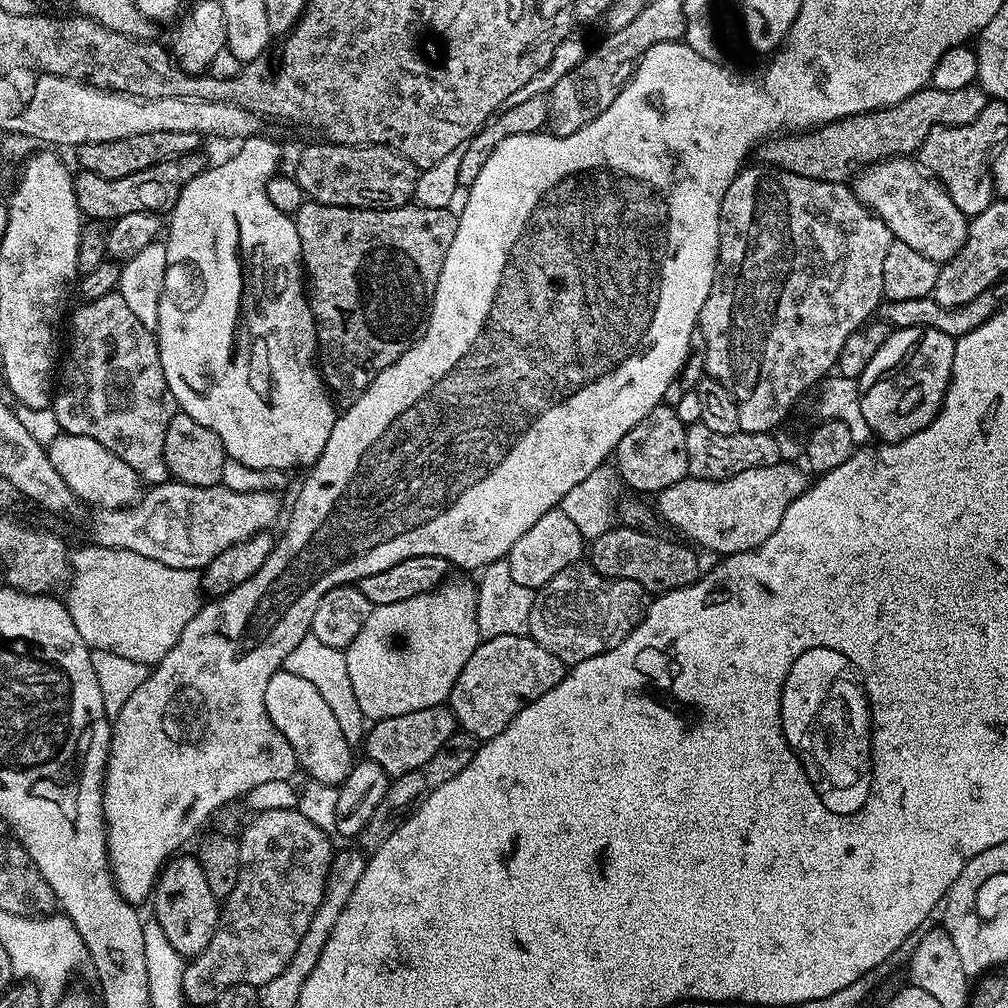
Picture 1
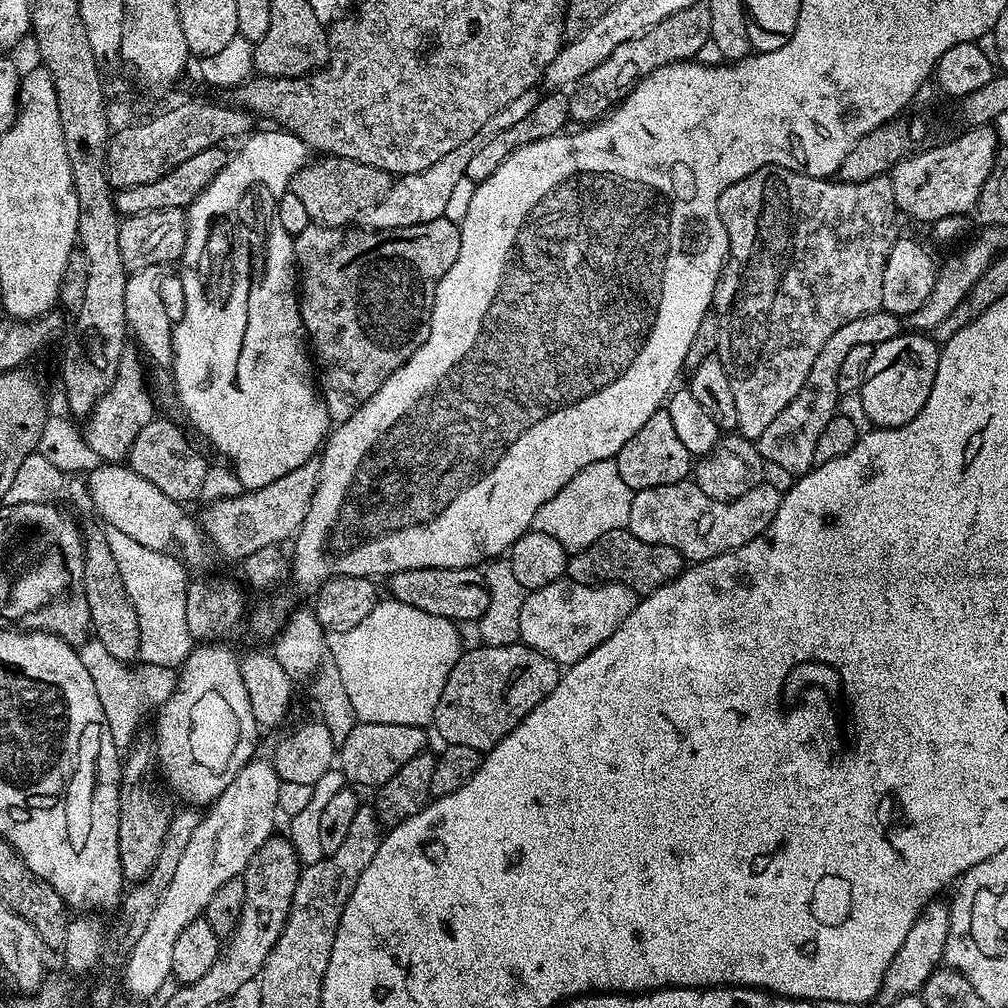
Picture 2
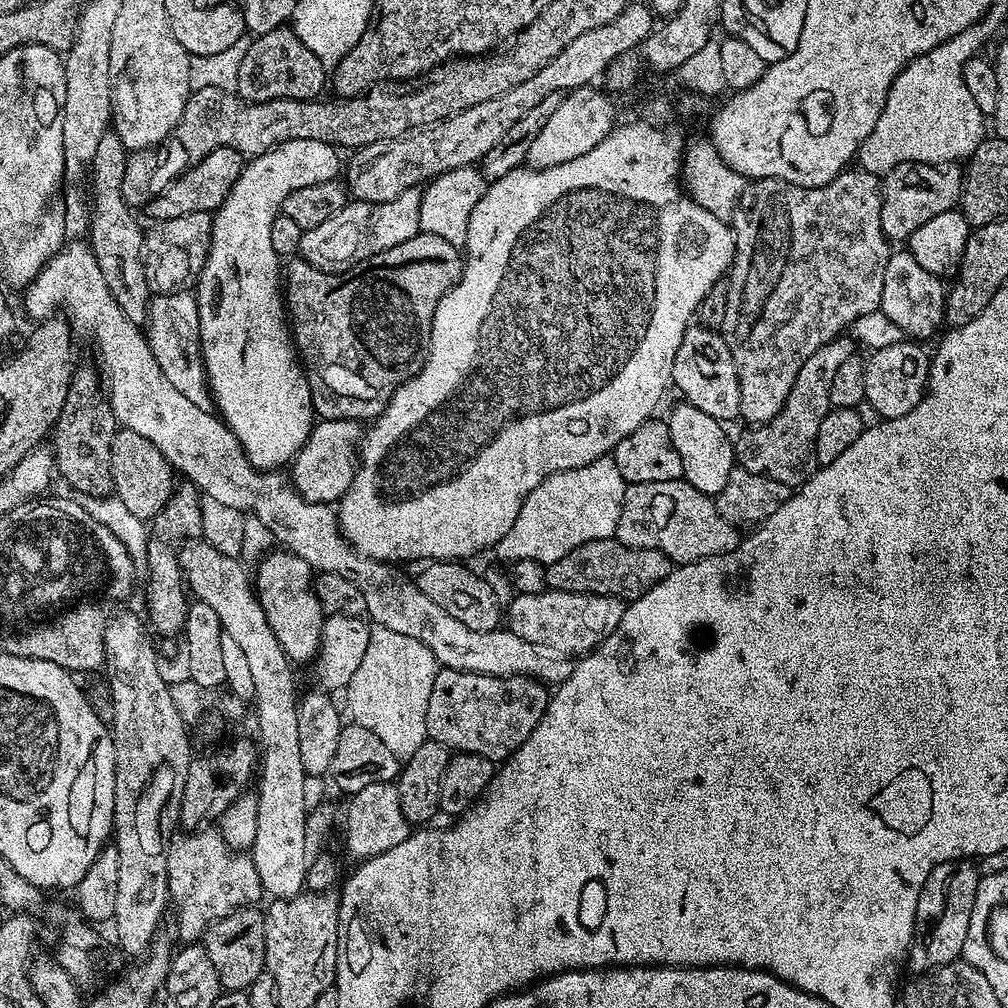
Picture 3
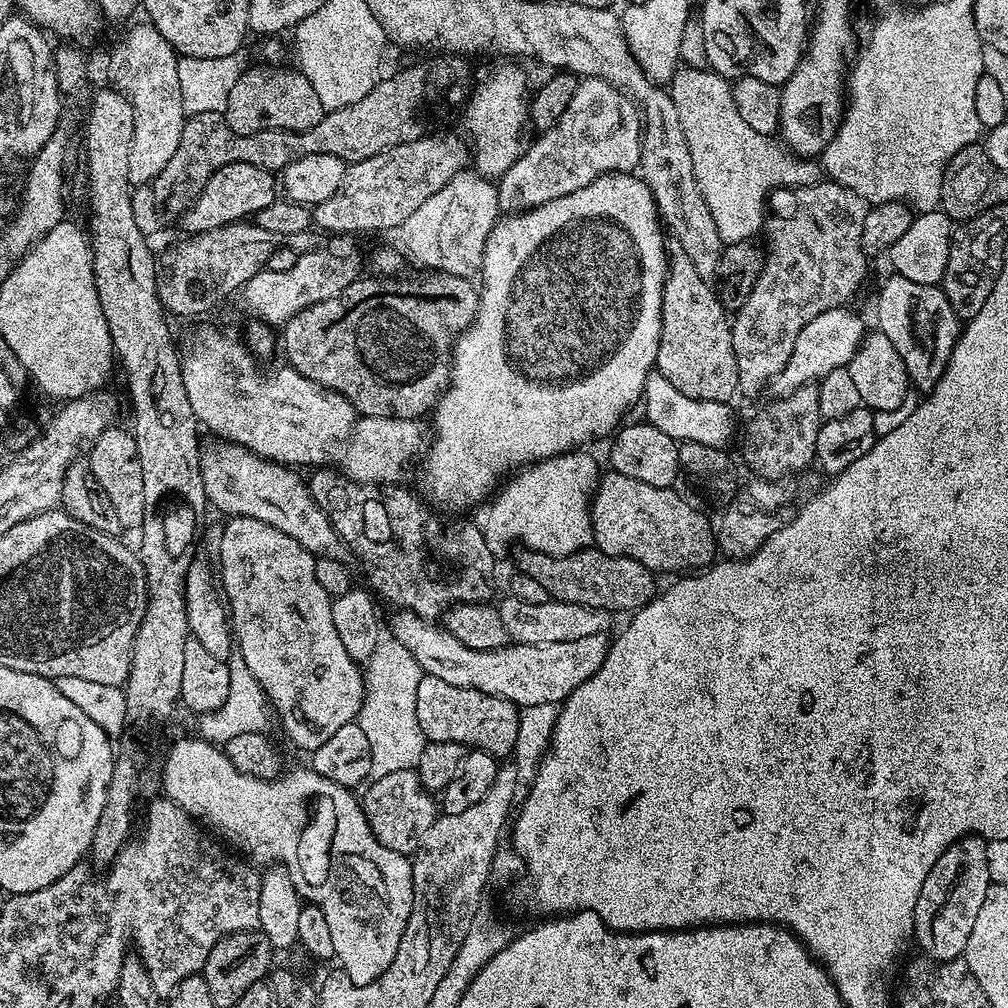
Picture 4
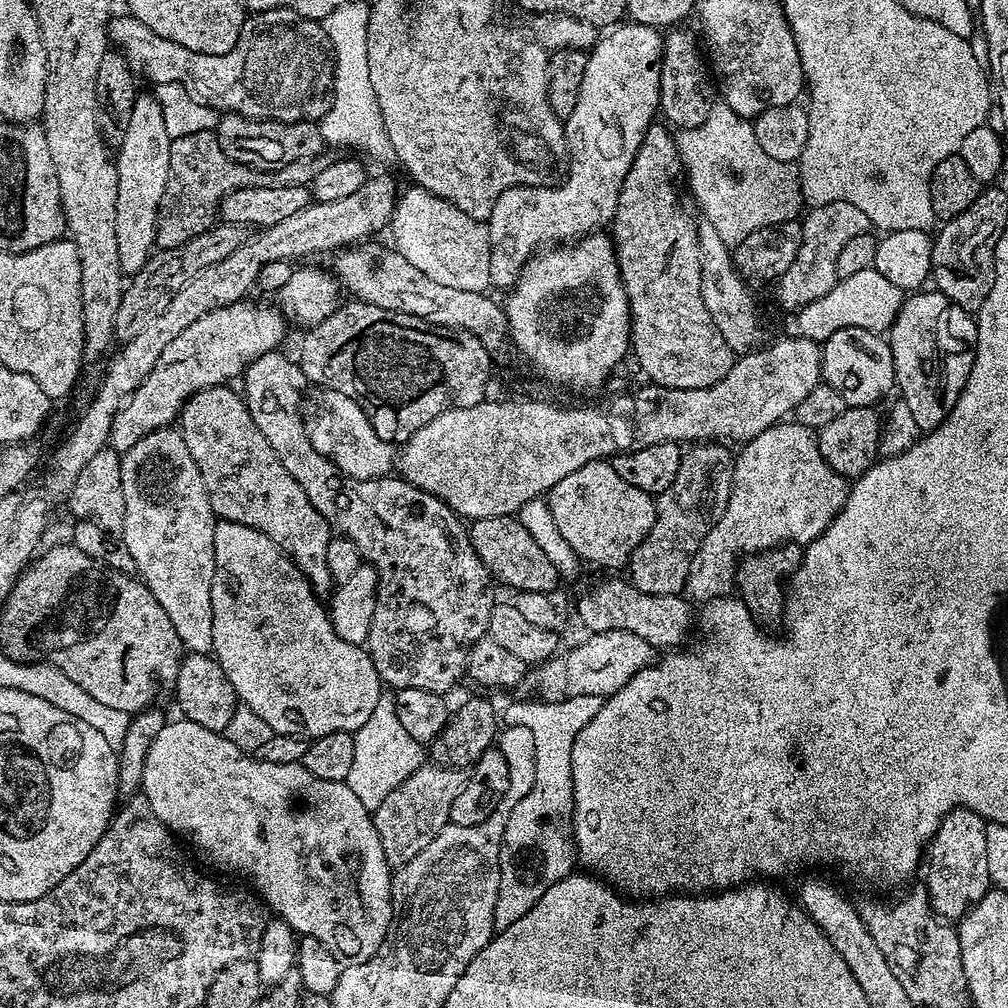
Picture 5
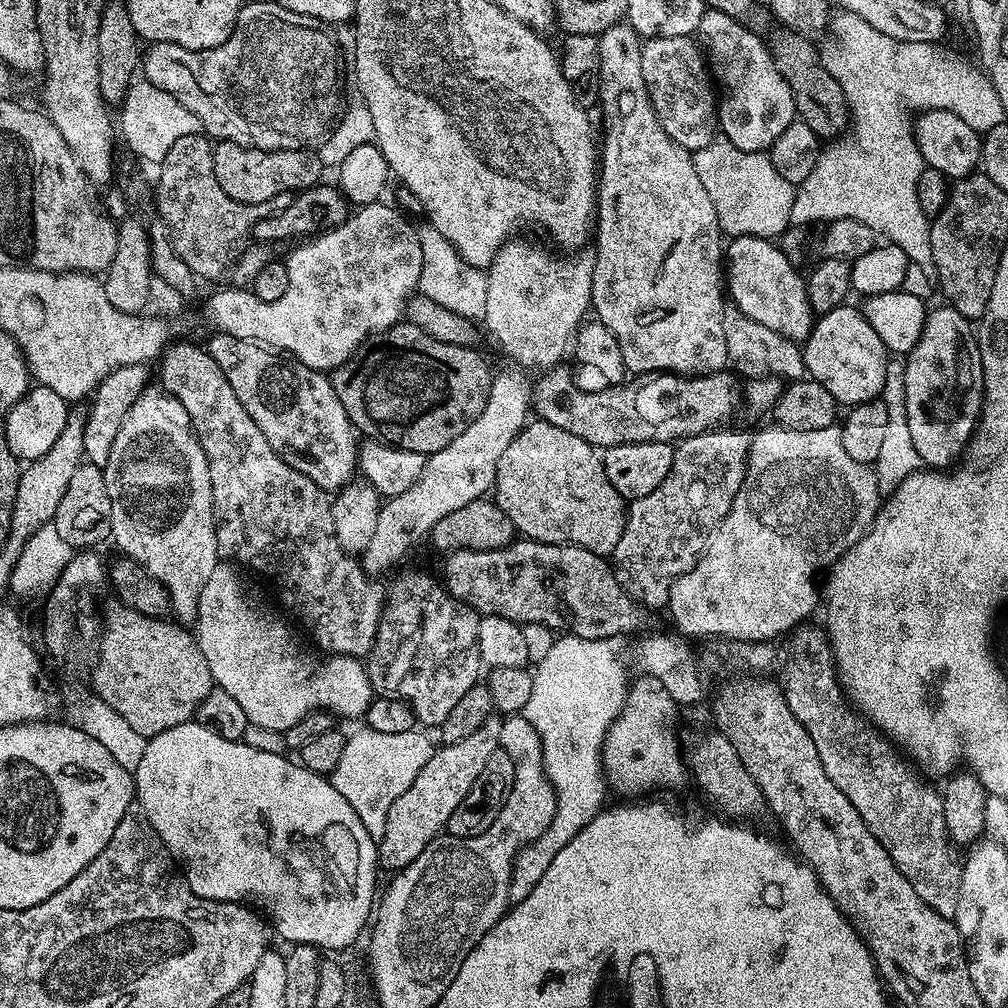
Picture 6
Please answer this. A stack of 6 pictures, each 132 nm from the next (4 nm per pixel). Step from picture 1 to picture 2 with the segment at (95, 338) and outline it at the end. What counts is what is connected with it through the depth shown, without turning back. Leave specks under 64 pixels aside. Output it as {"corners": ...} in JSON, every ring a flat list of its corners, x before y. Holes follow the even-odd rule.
{"corners":[[128,354,120,361,110,390,106,390,102,398,98,398,98,402,88,413,88,425,82,428,82,435,90,450,94,450,101,461,120,462,127,457,130,446,134,446,134,438,138,438,138,432,153,419,152,396,144,385,144,372,132,354]]}

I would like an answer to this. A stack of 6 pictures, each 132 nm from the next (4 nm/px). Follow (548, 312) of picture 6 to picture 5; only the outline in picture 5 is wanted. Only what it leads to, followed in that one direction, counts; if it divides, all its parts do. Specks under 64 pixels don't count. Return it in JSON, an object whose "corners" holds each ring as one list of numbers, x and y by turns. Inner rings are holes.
{"corners":[[631,22,615,25,592,45,587,53,588,61,582,74,582,86,578,90,578,102,574,102,574,111,563,121,568,177,555,186,514,186,498,194,492,213,488,216,489,282,493,289,511,289,519,278,520,271,524,269,525,262,536,255,541,246,575,241,581,236,603,229,611,221,618,206,622,182,626,180,626,170,630,170,630,162,634,162,634,154,640,149,646,130,658,116,660,54,663,49,664,36,657,29]]}

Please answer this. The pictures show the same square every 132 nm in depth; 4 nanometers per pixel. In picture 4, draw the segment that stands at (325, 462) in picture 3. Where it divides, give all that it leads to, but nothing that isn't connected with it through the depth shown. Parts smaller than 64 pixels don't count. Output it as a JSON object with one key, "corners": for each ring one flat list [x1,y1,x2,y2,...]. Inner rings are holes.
{"corners":[[360,416,346,445,343,475,360,484,396,486,412,459,421,455,426,444,426,428,420,420,395,420,381,416]]}

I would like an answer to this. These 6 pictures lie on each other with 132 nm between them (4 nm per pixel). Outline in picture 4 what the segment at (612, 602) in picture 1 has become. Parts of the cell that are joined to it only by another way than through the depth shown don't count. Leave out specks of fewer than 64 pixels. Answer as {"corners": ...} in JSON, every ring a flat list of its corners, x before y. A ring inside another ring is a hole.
{"corners":[[505,595,505,600,498,604,502,623,512,642,518,644,549,644,550,642,574,642,578,638,590,638,590,634,604,634,609,630,613,617,600,608,587,608,581,604,567,604,561,600,549,599,546,602,522,602,516,596]]}

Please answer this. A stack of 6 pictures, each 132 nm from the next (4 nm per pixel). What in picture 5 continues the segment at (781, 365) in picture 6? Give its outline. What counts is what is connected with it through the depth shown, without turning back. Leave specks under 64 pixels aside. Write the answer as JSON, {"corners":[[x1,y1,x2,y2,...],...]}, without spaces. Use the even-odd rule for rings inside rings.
{"corners":[[701,219,696,226,698,234,698,250,700,251,700,265,702,266,702,302,706,302,706,311,710,313,710,318,714,326,718,326,718,334,726,338,726,346,734,354,745,354,753,351,761,342,760,340,760,316,756,313,756,300,748,293,745,277,741,276,736,268,736,263,732,261,733,249,718,235,718,230,710,226,710,222]]}

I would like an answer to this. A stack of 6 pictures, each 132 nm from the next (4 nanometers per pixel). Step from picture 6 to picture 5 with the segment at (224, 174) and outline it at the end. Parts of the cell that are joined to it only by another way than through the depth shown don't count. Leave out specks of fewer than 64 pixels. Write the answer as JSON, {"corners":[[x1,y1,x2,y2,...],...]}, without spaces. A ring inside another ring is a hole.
{"corners":[[229,112,219,117,214,131,218,146,222,146,222,150,232,160,255,169,289,164,295,160,309,160,321,155,326,148,320,125,316,122,281,124,275,120,251,120,236,112]]}

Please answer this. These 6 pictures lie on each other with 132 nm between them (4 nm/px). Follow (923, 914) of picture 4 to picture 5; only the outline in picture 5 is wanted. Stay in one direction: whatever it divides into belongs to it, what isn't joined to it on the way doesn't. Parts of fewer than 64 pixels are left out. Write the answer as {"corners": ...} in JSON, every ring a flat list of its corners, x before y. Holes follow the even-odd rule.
{"corners":[[955,808,942,818,926,849,928,901,945,922,959,921,993,887,986,864,987,823,969,808]]}

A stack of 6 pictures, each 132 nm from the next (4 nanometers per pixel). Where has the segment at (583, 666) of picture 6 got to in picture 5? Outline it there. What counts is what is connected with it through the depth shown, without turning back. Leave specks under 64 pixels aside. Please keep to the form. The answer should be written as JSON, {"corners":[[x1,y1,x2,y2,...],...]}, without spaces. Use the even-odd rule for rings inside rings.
{"corners":[[565,696,563,698,531,698,520,700,508,709,503,709,502,716,508,724,527,726,530,734,534,734,534,786,530,786,530,794,522,798,510,810,510,818,506,822,506,830,500,843,500,877,498,878,498,902,494,902,493,929,499,930,518,922,526,910,530,910,550,890,554,882,573,871,574,845,572,842,572,767,570,754,574,750,574,738,594,718,600,709,602,700,598,696]]}

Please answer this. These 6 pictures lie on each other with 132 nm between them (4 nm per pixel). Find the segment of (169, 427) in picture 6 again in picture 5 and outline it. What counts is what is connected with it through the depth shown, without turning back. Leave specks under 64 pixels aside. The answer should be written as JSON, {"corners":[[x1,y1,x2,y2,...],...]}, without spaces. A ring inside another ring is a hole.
{"corners":[[172,426,158,428,146,434,130,450,126,450,120,456,120,482,122,484,122,502,124,503,124,527,122,535,126,542,126,550,130,550,130,558,134,558,134,566,139,579,143,580,145,586,158,598,158,606,166,610,170,618,170,623,174,625,174,634,178,634,181,645,189,653,203,652,205,654,212,651,212,611,210,610,210,586,214,580,214,526,217,517,212,512,210,498,206,494,206,486,202,482,202,474,198,474,198,466,194,466,194,458,190,458,190,450,186,450,186,442,182,434]]}

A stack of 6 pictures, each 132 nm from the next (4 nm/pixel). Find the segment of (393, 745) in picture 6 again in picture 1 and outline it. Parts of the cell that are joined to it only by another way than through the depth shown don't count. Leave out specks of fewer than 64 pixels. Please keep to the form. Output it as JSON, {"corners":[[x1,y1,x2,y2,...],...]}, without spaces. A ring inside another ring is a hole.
{"corners":[[445,583,434,592,406,602,377,604,358,638,343,649,347,673,361,712,369,721,385,720,447,701,450,690,480,645,476,617,477,589]]}

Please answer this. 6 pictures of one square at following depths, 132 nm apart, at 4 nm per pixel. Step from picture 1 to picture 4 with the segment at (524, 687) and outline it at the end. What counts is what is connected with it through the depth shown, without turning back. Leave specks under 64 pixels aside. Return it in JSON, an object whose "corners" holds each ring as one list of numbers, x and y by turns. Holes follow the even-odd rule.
{"corners":[[423,675,415,695,415,714,419,729,429,743,454,742,464,745,465,749,488,752,497,758,511,757,516,751,520,708,501,696,450,686,450,682,442,678]]}

